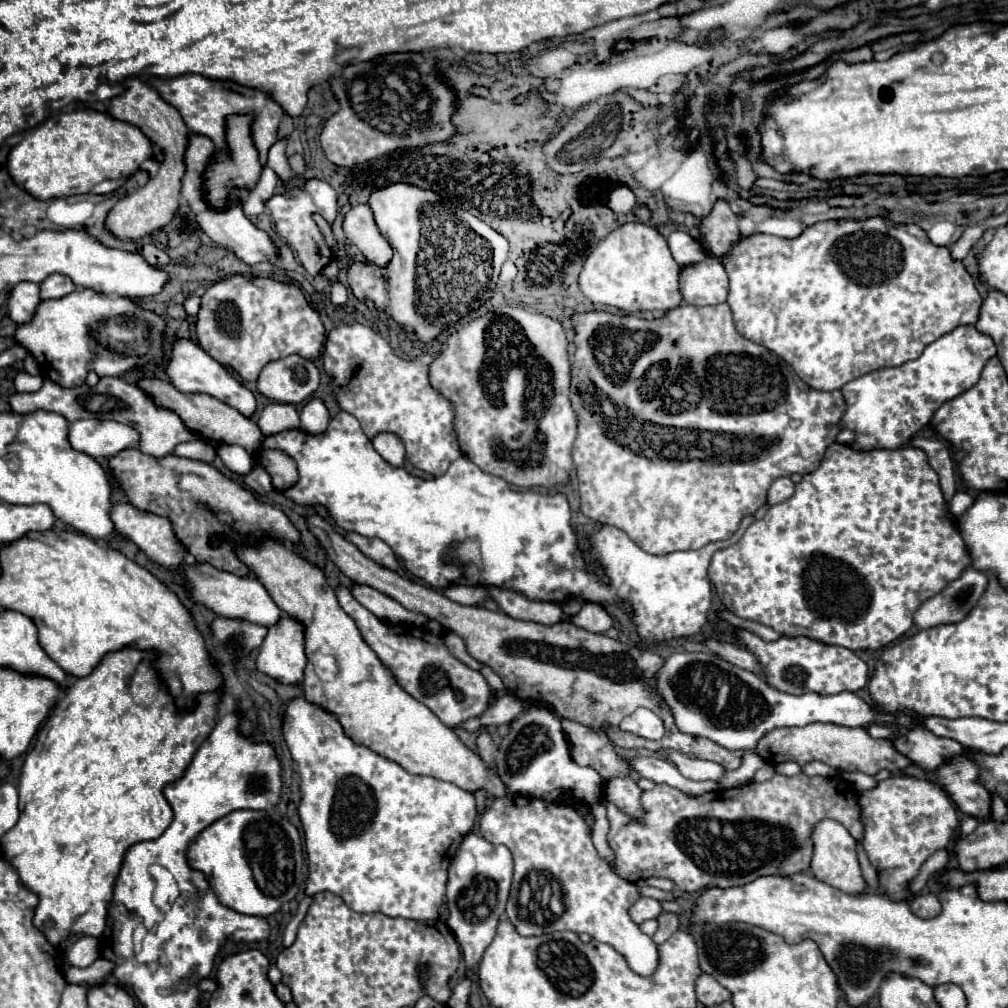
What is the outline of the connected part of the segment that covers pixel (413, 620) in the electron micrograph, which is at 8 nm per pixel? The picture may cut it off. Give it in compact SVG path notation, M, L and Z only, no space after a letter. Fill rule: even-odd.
M354 584L352 586L354 598L366 606L376 618L392 624L414 624L414 626L426 626L428 618L424 614L416 614L412 610L406 610L402 604L392 600L390 596L364 586L364 584Z

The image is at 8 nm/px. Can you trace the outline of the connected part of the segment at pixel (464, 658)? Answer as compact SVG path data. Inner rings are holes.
M446 632L446 634L444 634L444 644L448 646L448 650L450 650L460 662L464 662L466 666L470 666L470 668L474 668L474 670L480 670L480 662L474 660L474 658L466 652L464 642L460 640L460 636L456 636L454 632Z

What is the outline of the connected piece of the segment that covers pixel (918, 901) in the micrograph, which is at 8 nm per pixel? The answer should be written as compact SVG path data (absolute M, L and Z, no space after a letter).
M920 894L910 900L910 910L920 918L934 918L940 914L940 902L934 894Z

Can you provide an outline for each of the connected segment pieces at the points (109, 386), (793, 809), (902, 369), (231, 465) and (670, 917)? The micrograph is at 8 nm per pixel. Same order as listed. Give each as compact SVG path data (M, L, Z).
M100 378L98 386L94 388L84 384L80 388L70 388L70 390L60 388L58 384L52 384L52 380L44 380L44 386L38 392L10 396L10 406L18 414L30 414L36 410L56 412L56 414L62 414L68 422L74 422L80 418L98 418L98 420L116 420L116 422L128 424L140 432L140 450L154 458L168 456L174 452L174 448L180 442L190 442L196 438L196 432L186 428L174 410L156 406L154 400L140 386L128 384L120 378Z
M774 774L770 780L766 782L750 782L750 784L742 784L738 788L730 788L730 790L716 790L716 792L708 792L708 794L702 794L702 796L690 796L690 794L684 794L680 792L678 788L672 788L672 786L666 786L666 784L656 784L652 790L646 790L642 792L640 796L640 802L642 802L642 810L644 810L644 816L642 818L634 818L630 814L624 814L620 812L612 802L606 804L606 816L608 816L608 822L610 822L610 830L608 830L608 846L612 848L614 852L614 862L612 862L612 870L622 876L624 880L628 882L638 882L638 880L646 880L646 878L652 878L652 876L660 876L660 878L670 878L674 880L674 884L684 890L684 892L698 892L698 890L704 890L704 888L734 888L734 886L744 886L748 882L754 882L756 878L760 876L792 876L792 874L798 874L798 872L804 872L810 868L810 860L812 860L812 828L814 824L818 824L820 820L836 820L836 822L842 822L850 832L852 836L860 842L862 836L864 836L864 824L860 820L860 804L858 804L858 792L854 790L854 786L850 782L844 782L842 778L838 776L806 776L806 774L796 774L796 776L782 776L782 774Z
M968 324L928 344L922 356L916 360L894 368L880 368L848 382L842 388L846 412L840 424L842 428L854 432L852 448L902 448L910 436L914 436L930 422L936 408L940 408L946 400L952 400L958 394L970 390L978 382L984 364L994 354L996 346L992 338L978 332L976 326Z
M222 444L218 446L218 456L222 458L224 466L238 476L246 476L252 470L252 456L240 446Z
M664 912L658 916L658 930L656 934L652 936L652 940L656 944L662 944L664 940L668 940L668 936L672 936L672 932L678 930L678 916L676 914L670 914L670 912Z

